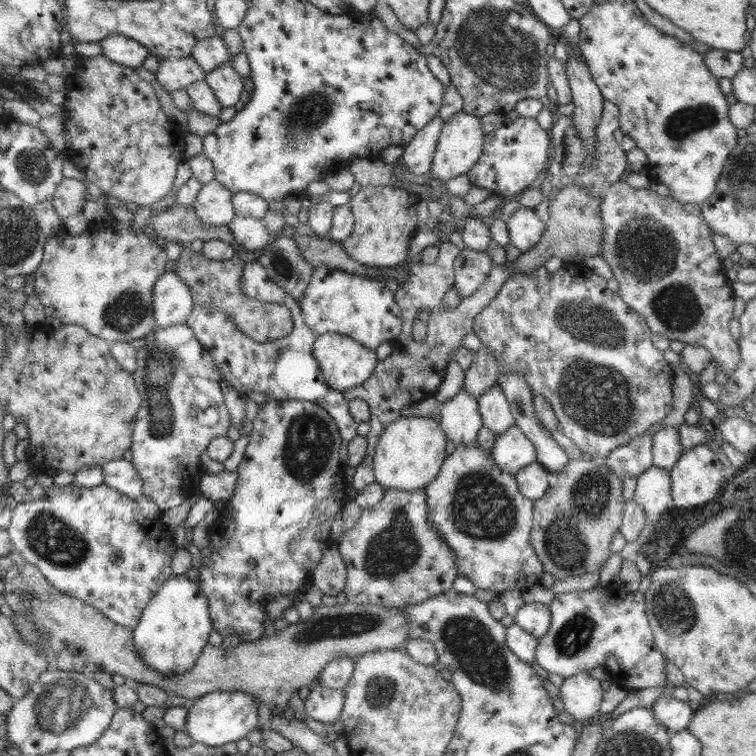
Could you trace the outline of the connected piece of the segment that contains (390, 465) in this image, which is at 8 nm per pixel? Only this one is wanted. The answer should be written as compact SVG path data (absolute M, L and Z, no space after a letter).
M403 417L389 424L379 436L375 455L373 458L373 473L375 481L386 490L397 488L408 492L425 488L430 481L436 478L446 456L446 435L442 432L441 425L433 417Z

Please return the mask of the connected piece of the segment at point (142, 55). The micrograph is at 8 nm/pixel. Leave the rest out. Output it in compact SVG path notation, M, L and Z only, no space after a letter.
M110 35L99 42L102 46L102 55L114 63L124 64L132 69L142 67L150 51L124 35Z

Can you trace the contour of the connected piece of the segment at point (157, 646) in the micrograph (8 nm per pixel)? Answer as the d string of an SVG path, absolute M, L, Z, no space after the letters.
M170 574L134 627L135 651L146 666L164 676L186 673L194 667L202 649L208 644L208 635L213 628L209 612L208 599L191 576L188 579L187 574Z

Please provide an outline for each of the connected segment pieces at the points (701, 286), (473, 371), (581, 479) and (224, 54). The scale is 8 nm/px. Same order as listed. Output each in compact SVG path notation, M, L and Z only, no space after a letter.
M620 181L606 187L602 197L600 212L603 224L603 237L602 248L599 255L604 257L604 260L606 260L608 266L612 269L613 277L618 281L619 290L617 293L632 310L635 310L639 315L643 316L651 333L661 334L668 338L668 340L680 340L680 342L685 342L685 344L698 344L707 348L719 367L714 381L717 382L720 387L724 388L731 381L731 376L735 373L741 361L738 343L734 340L732 337L733 334L729 330L729 322L734 318L734 296L733 290L731 289L731 281L728 281L726 278L727 270L722 265L722 260L715 251L711 236L712 232L707 222L702 218L700 205L684 204L683 202L674 200L671 196L661 196L651 189L632 188L628 183Z
M487 346L474 353L474 360L464 373L465 379L461 390L476 398L484 394L500 377L496 359Z
M594 457L591 460L569 459L568 464L553 477L554 483L542 498L534 501L530 545L540 559L544 571L554 575L557 580L576 577L603 567L610 557L610 543L614 534L619 532L625 507L622 496L624 478L618 478L605 463L605 457Z
M220 36L208 37L194 45L192 57L200 64L204 73L210 73L226 63L232 63L233 58L227 45Z

